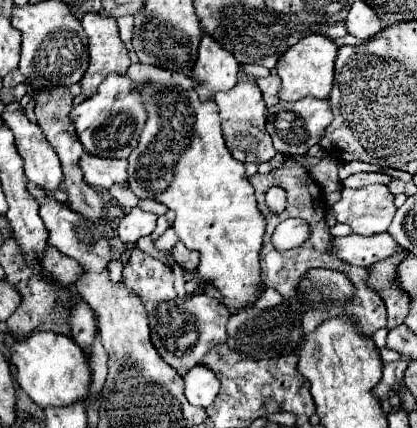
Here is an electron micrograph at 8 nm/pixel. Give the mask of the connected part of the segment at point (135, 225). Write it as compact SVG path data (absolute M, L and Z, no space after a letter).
M133 207L127 215L119 219L119 225L117 225L119 239L125 245L135 245L137 239L149 235L155 229L155 221L157 221L155 213L147 213L139 207Z

